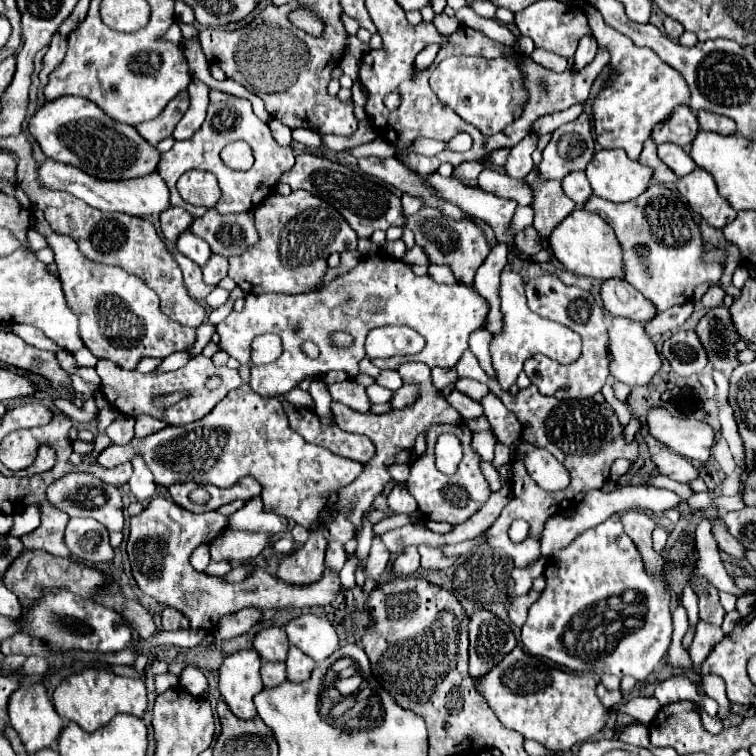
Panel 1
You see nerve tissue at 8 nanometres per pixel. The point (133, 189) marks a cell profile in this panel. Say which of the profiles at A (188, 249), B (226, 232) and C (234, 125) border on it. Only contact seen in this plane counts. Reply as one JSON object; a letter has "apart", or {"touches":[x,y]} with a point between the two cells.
{"A":"apart","B":"apart","C":{"touches":[167,186]}}

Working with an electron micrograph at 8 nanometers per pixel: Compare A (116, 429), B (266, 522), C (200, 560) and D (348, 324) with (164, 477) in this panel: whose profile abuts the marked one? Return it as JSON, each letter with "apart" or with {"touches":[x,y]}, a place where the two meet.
{"A":{"touches":[124,444]},"B":{"touches":[274,512]},"C":"apart","D":{"touches":[258,392]}}

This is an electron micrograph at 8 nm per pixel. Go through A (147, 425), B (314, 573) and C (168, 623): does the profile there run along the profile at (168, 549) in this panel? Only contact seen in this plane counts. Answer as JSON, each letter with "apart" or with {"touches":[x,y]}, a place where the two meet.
{"A":"apart","B":{"touches":[298,584]},"C":{"touches":[180,611]}}

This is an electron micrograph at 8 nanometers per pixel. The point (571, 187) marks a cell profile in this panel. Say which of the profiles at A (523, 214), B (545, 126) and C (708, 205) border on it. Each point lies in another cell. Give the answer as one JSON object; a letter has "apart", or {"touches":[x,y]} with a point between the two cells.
{"A":"apart","B":"apart","C":"apart"}

